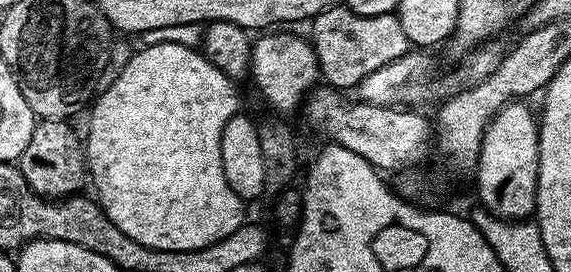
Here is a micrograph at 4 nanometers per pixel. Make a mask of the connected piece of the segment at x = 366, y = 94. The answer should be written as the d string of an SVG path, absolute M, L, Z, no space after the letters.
M491 41L485 44L473 56L475 59L459 75L454 75L451 79L437 79L434 76L434 63L426 56L429 54L423 53L418 49L411 49L407 51L404 57L389 62L383 68L376 69L374 73L370 73L364 81L358 84L356 93L359 93L359 95L357 96L361 102L372 103L378 106L402 105L405 104L405 99L410 102L407 104L418 105L414 103L422 103L425 99L432 98L433 95L449 97L463 90L467 85L484 81L484 77L488 77L488 73L492 73L496 69L496 65L500 65L504 54L504 47L502 48L500 44L501 42L498 41Z

